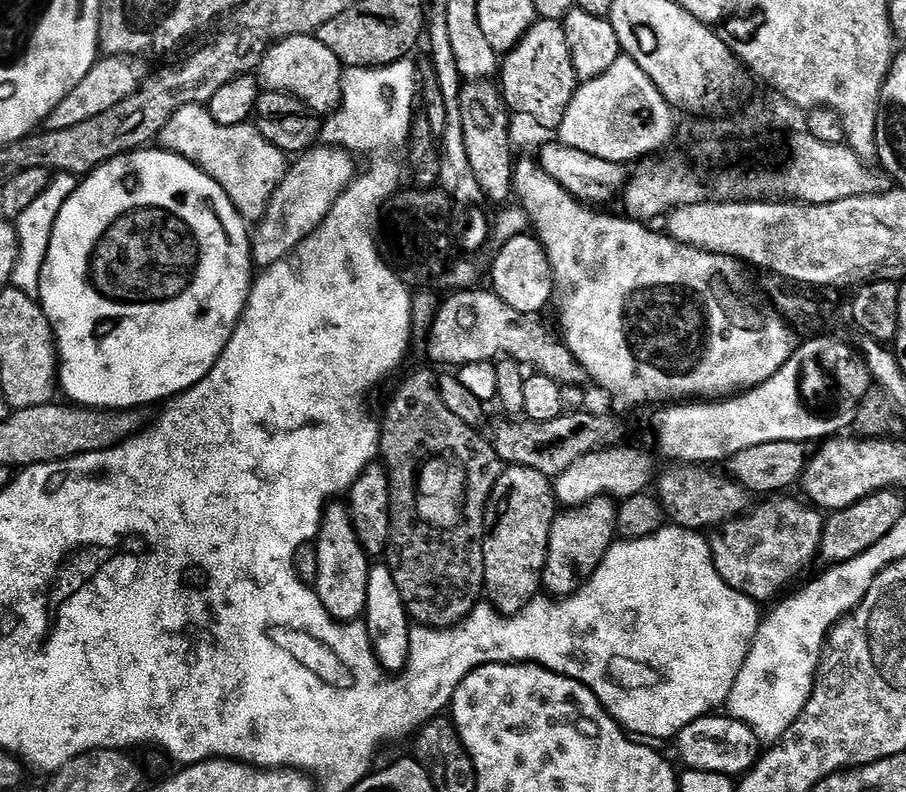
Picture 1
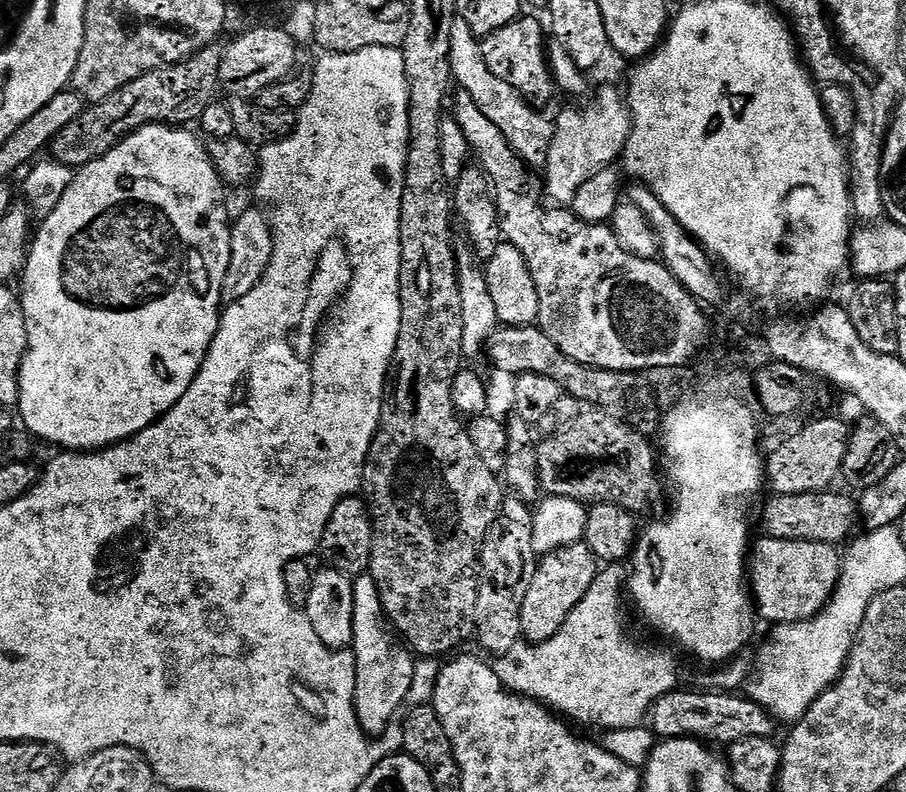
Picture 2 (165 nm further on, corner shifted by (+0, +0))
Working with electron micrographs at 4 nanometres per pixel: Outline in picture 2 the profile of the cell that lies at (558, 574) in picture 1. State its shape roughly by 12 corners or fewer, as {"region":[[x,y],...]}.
{"region":[[584,542],[545,555],[522,604],[523,639],[554,638],[594,586]]}

